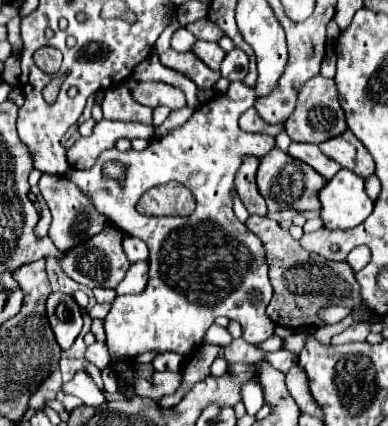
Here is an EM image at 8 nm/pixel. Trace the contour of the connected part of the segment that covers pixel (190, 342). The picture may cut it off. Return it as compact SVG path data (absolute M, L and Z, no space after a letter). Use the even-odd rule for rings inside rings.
M243 81L229 83L229 89L221 95L215 95L215 99L203 103L193 111L193 115L181 125L171 129L169 133L153 139L143 151L119 151L119 149L107 149L99 155L97 163L91 169L69 169L65 175L69 181L79 185L87 195L91 195L95 209L103 213L111 223L115 223L121 231L127 235L139 237L149 245L149 283L147 289L139 295L119 295L115 303L111 305L109 315L103 319L103 327L107 333L107 347L111 353L111 359L119 357L133 357L146 351L173 351L179 355L189 357L193 349L199 349L203 343L205 331L213 325L213 321L223 315L227 319L239 321L243 329L242 338L247 343L261 343L270 338L274 333L276 324L267 316L266 307L272 299L273 287L269 283L268 264L266 262L265 249L261 240L255 237L233 213L233 187L235 187L235 175L247 155L253 155L261 159L275 147L275 137L263 135L263 133L247 133L241 131L237 121L239 115L253 107L253 103L259 99L257 91ZM107 161L121 161L127 165L127 177L125 187L121 187L117 181L107 181L101 173L103 165ZM179 181L181 185L189 187L197 207L189 217L141 217L135 211L135 205L139 197L161 183Z

